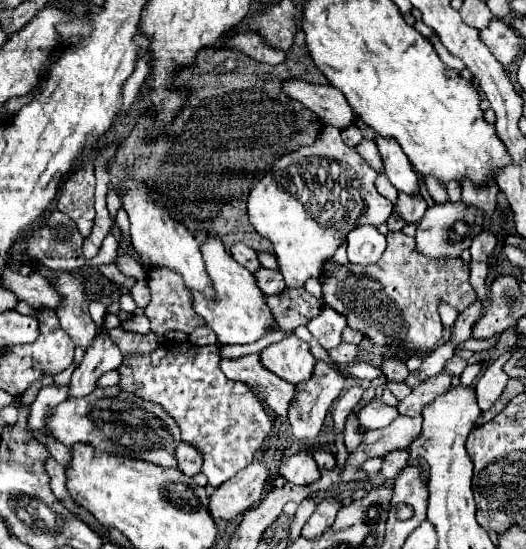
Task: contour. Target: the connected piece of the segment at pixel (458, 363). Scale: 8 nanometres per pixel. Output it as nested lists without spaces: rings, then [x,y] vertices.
[[[452,356],[448,362],[446,362],[446,370],[456,378],[462,374],[462,370],[466,368],[466,360],[464,358],[458,358],[458,356]]]

